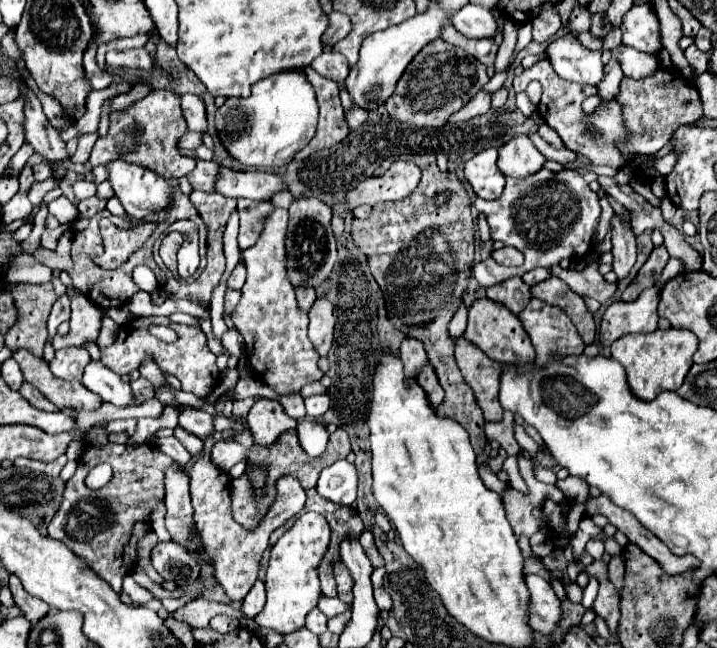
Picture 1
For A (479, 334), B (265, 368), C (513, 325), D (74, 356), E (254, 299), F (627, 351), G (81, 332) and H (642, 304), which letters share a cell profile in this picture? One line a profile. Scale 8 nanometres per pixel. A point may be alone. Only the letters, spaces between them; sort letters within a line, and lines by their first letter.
A C
B E
D
F
G
H

